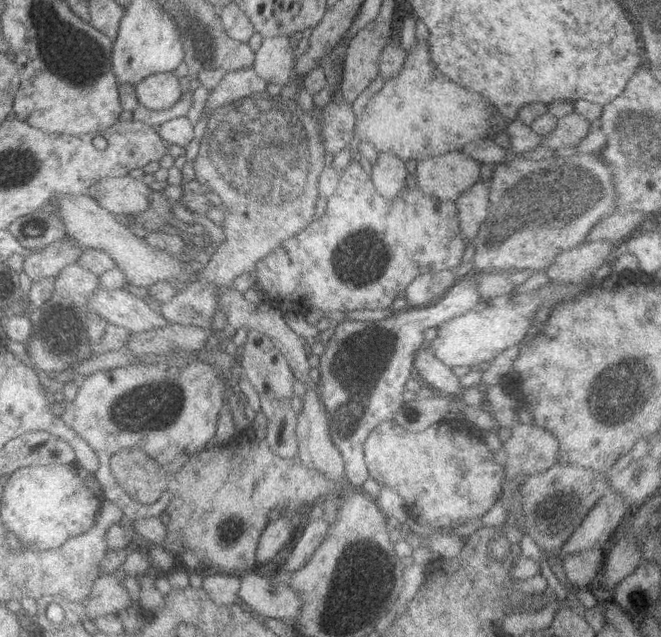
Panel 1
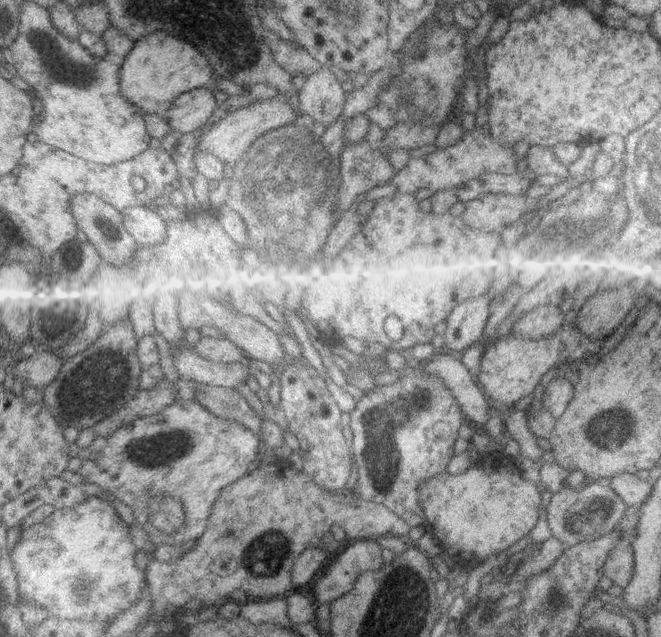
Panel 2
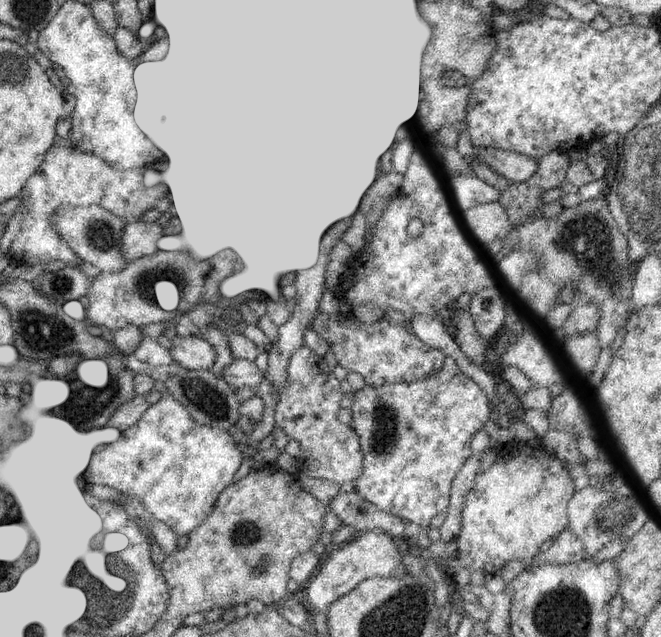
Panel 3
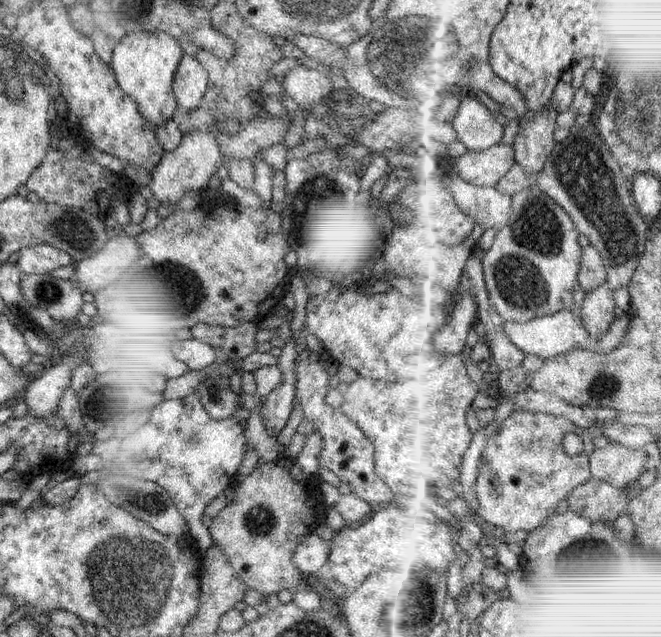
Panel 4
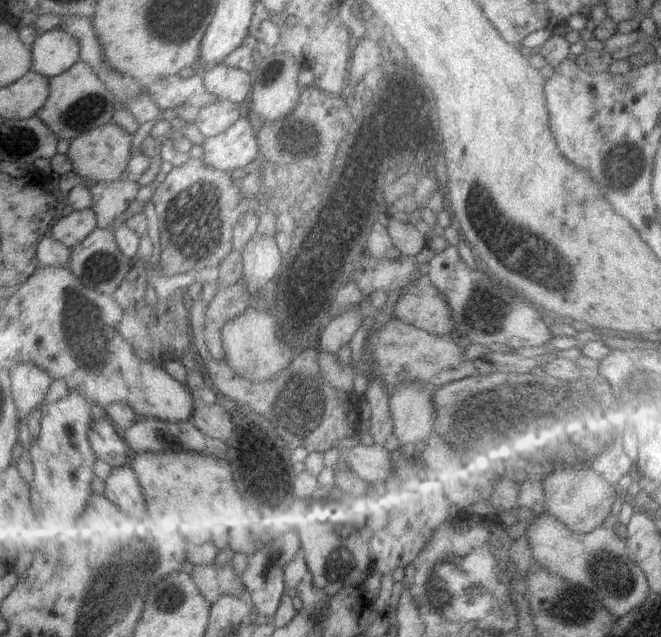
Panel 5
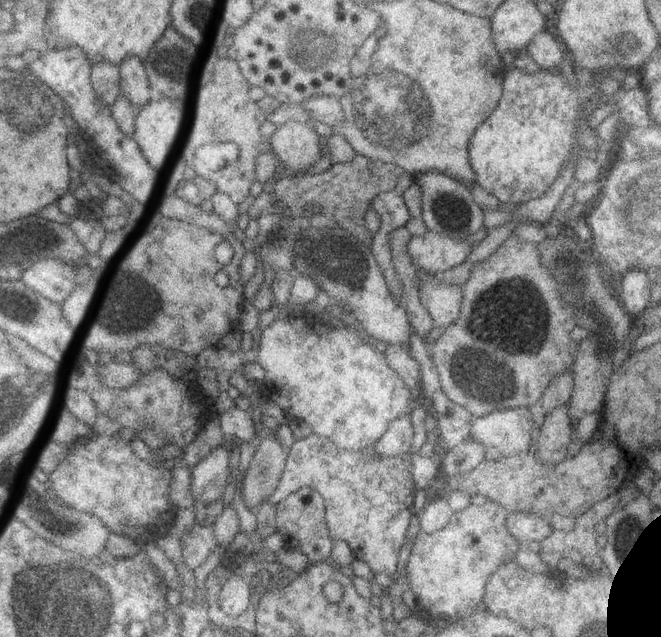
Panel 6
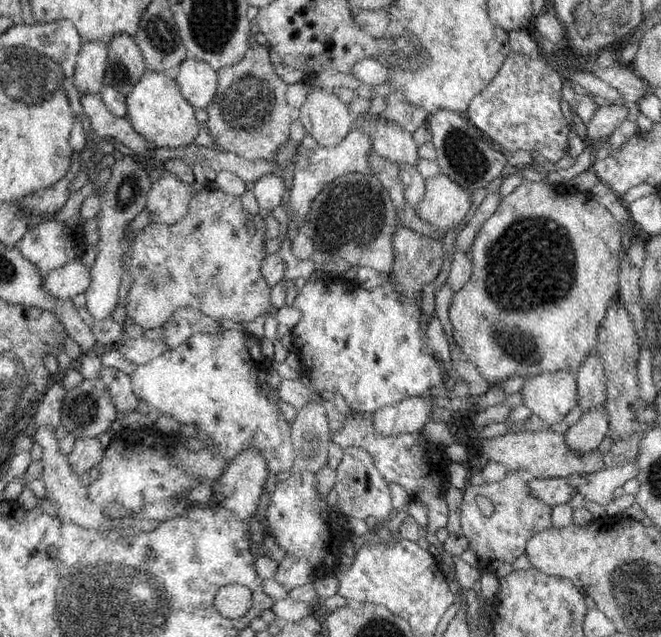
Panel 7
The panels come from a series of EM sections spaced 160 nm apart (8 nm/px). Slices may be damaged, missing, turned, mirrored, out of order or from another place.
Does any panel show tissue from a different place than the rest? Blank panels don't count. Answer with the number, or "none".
5

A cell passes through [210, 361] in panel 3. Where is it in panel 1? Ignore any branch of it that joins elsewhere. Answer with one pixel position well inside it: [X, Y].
[264, 158]

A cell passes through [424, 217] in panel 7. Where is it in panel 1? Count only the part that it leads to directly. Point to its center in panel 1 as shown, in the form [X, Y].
[448, 178]

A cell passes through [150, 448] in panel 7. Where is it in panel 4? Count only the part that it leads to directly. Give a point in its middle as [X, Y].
[194, 459]

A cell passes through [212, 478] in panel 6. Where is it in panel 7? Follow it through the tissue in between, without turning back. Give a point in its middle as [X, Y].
[121, 606]

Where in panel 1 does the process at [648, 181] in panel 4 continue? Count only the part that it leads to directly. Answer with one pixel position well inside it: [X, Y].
[650, 248]

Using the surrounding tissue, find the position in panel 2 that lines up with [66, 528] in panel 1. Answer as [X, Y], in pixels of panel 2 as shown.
[91, 577]

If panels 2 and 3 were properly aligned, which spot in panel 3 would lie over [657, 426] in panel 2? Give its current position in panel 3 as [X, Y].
[650, 450]

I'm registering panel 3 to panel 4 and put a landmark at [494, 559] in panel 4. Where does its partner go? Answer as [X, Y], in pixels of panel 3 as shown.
[469, 603]

